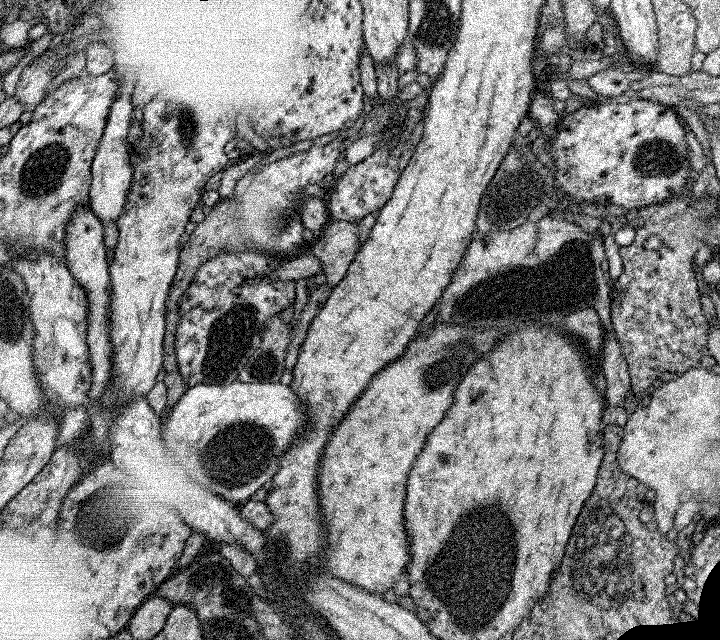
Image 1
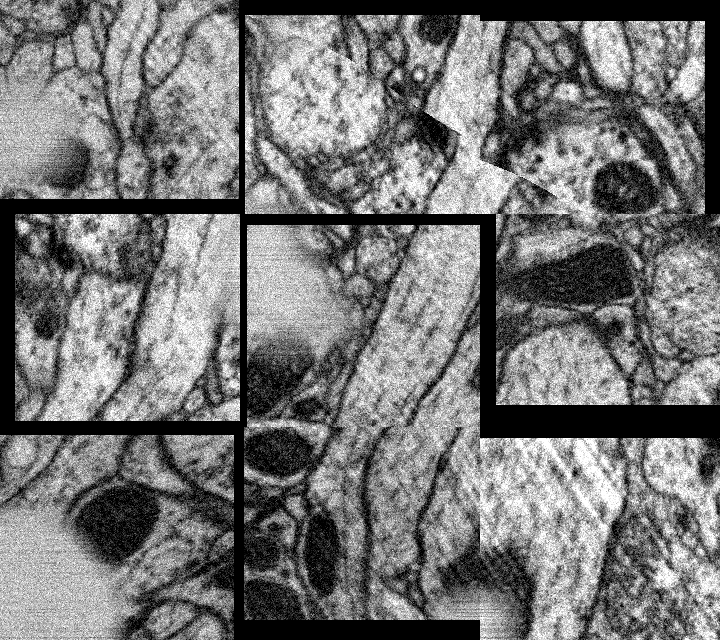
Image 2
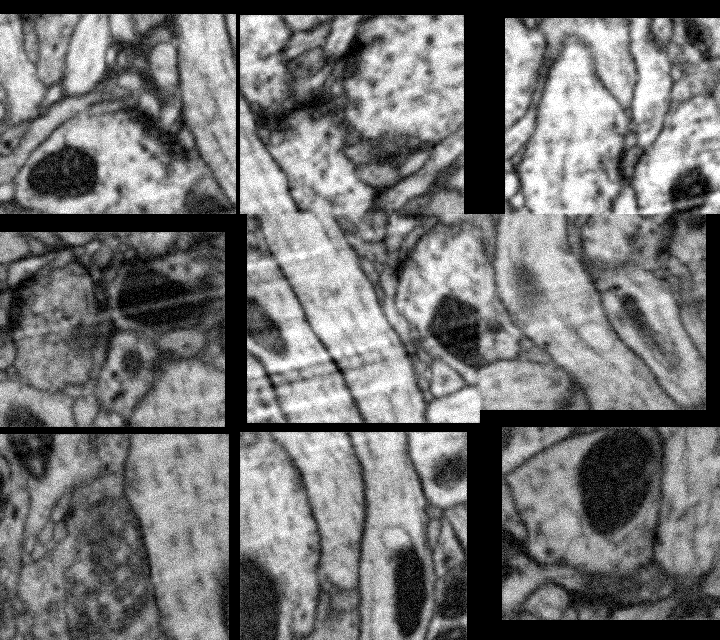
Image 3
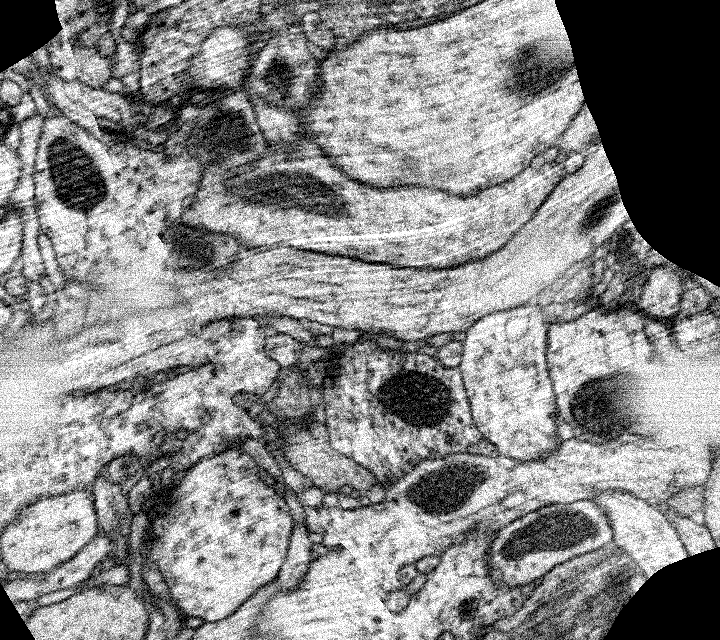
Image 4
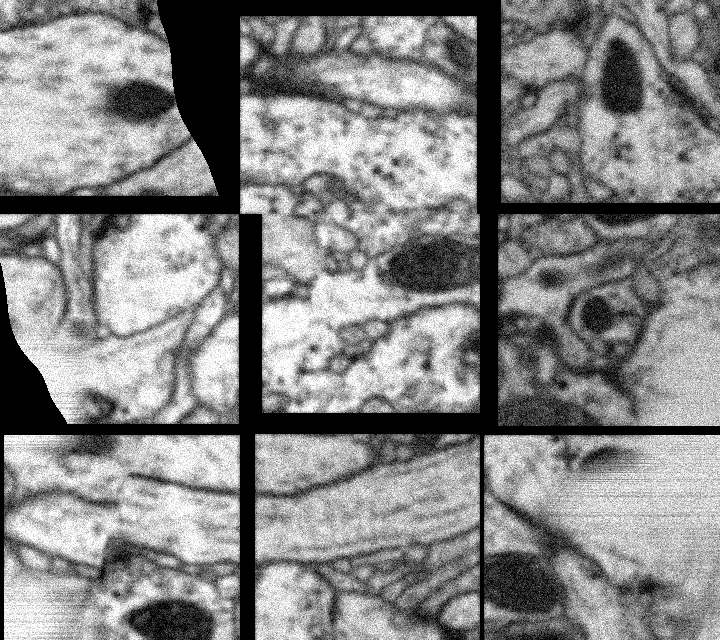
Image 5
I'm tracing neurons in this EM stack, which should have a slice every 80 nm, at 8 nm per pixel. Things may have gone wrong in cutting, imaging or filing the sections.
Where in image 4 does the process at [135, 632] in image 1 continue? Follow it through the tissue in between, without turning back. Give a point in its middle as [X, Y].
[660, 293]

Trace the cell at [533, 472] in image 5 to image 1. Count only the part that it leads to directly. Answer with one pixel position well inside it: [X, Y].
[236, 434]

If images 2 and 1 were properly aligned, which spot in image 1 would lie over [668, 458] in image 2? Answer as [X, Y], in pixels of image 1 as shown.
[643, 449]

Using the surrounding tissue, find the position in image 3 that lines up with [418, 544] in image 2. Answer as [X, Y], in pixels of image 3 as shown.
[316, 557]

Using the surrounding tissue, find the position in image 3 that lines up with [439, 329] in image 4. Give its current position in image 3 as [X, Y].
[413, 387]

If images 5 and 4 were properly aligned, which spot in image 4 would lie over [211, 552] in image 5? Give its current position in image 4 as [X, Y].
[438, 324]

